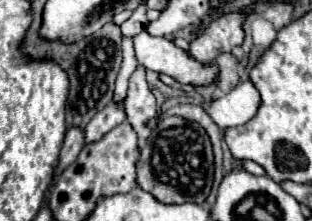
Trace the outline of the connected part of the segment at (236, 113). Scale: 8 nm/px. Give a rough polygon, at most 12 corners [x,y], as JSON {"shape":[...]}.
{"shape":[[252,82],[216,96],[206,112],[220,128],[246,124],[260,106]]}

